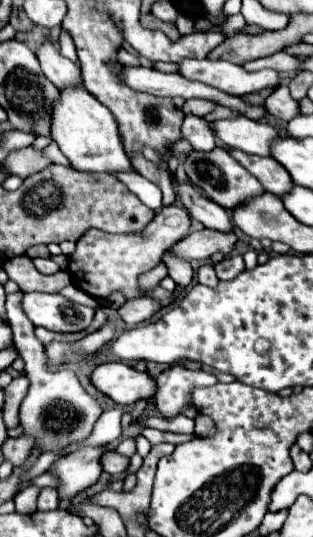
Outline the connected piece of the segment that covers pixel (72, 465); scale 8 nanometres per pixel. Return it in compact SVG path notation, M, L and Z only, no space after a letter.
M86 445L52 463L48 473L60 479L60 487L58 487L60 501L74 497L78 491L84 491L98 481L102 473L100 457L104 457L104 453L108 453L104 445L98 447Z

